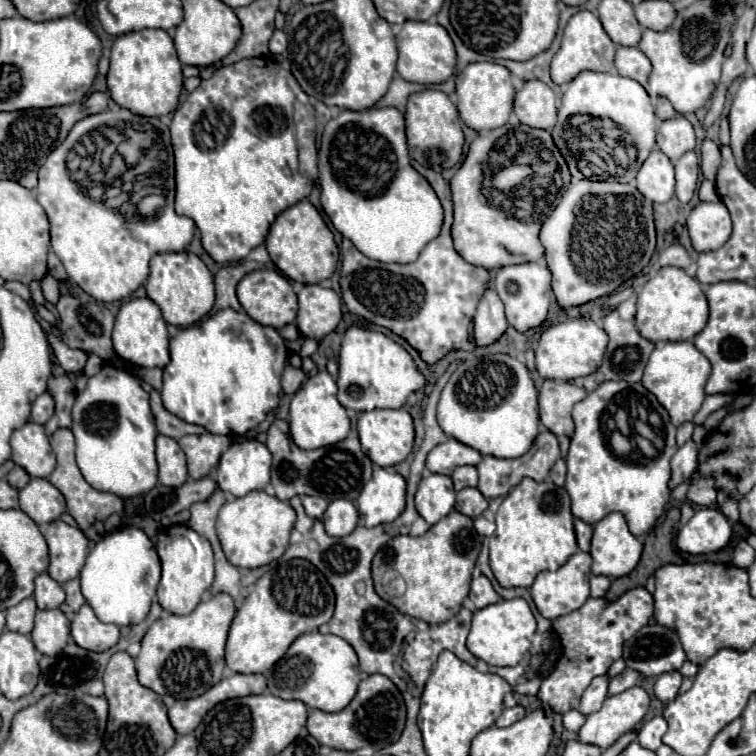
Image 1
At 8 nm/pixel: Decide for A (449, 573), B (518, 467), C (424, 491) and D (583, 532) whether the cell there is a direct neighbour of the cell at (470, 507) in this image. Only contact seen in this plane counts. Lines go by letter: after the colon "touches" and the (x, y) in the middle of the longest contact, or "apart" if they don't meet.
A: touches (463, 514)
B: touches (482, 493)
C: touches (455, 501)
D: apart

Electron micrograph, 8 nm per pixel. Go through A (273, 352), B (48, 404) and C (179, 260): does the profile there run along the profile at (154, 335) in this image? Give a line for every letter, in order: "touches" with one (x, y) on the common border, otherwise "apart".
A: touches (168, 352)
B: apart
C: touches (159, 309)

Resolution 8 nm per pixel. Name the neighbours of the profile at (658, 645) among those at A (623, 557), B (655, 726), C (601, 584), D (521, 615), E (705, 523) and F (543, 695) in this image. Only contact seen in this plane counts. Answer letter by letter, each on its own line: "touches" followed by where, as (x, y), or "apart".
A: apart
B: apart
C: apart
D: apart
E: apart
F: touches (630, 637)

